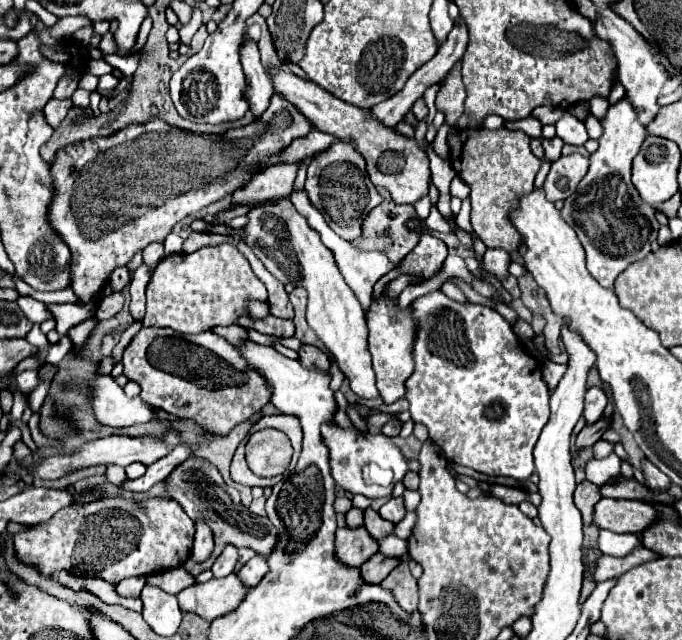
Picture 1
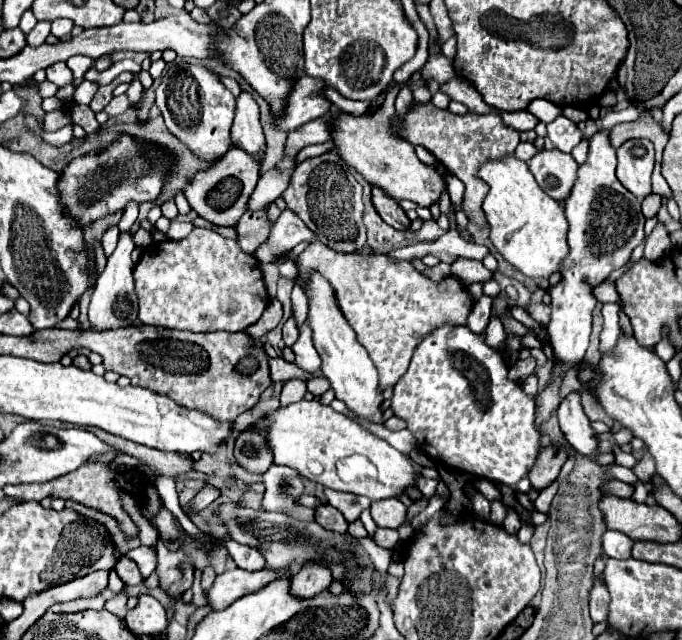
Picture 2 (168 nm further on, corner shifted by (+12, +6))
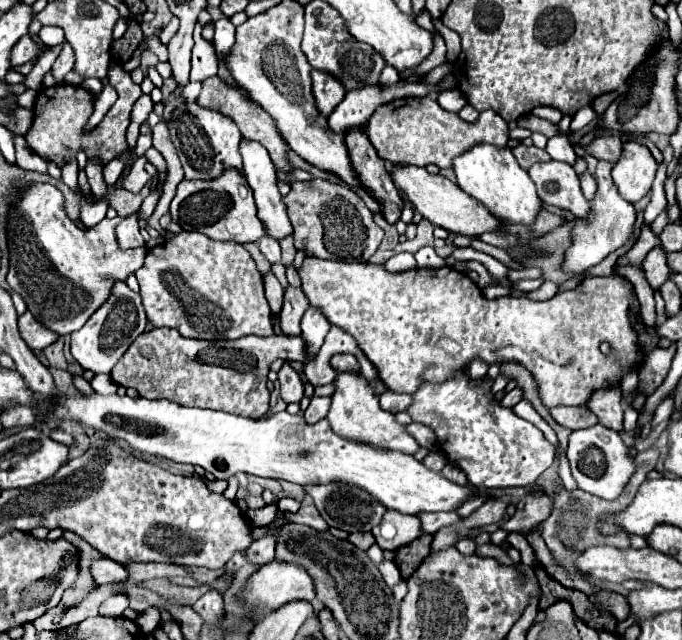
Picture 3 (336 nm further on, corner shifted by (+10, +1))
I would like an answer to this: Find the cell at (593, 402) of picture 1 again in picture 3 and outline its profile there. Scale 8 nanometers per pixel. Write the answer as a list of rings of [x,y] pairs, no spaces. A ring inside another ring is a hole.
[[[600,424],[570,434],[568,460],[570,460],[572,476],[578,482],[578,488],[604,500],[618,498],[624,486],[628,484],[628,480],[632,478],[632,474],[636,472],[634,458],[630,456],[630,448],[622,442],[620,434],[614,430],[604,430]]]

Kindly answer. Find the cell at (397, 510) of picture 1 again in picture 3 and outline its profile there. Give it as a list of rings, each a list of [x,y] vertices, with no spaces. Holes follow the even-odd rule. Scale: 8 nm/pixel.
[[[388,510],[386,518],[382,518],[382,522],[390,522],[396,528],[396,534],[392,538],[388,538],[388,540],[380,534],[378,526],[372,530],[372,534],[376,538],[376,544],[382,550],[396,552],[400,546],[406,546],[406,544],[410,544],[410,542],[414,542],[416,538],[422,536],[422,526],[420,526],[418,516],[406,516],[406,514],[398,514],[396,510]]]

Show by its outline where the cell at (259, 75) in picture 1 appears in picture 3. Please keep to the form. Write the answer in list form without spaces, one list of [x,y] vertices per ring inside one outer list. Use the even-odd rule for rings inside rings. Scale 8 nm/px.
[[[242,142],[240,154],[244,158],[246,182],[254,192],[258,218],[262,220],[266,234],[274,240],[290,236],[294,230],[286,212],[286,204],[282,202],[282,194],[278,192],[274,166],[266,154],[266,148],[256,142]]]

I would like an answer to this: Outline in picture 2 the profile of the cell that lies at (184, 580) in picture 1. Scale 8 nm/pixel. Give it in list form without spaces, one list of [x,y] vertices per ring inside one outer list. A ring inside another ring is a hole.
[[[127,556],[122,557],[114,569],[125,584],[135,586],[142,583],[142,575],[140,575],[138,565]]]

